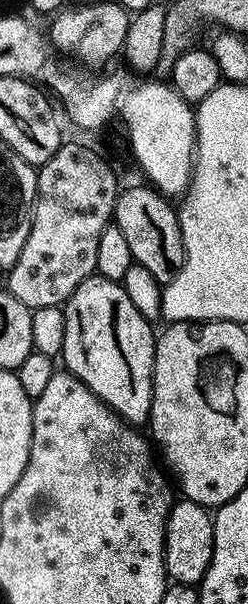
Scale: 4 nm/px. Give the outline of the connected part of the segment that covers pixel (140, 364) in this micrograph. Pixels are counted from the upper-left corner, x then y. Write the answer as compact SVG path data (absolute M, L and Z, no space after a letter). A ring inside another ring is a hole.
M89 277L72 291L64 306L64 347L60 361L65 372L88 387L98 400L135 427L149 422L153 399L153 359L156 333L136 311L121 283Z

